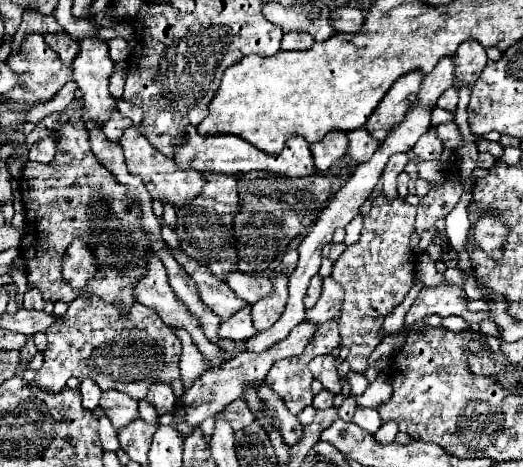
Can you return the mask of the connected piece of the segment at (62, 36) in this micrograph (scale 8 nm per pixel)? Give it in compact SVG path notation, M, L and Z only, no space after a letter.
M49 33L45 35L45 43L57 51L65 65L71 65L73 57L79 53L79 43L71 39L67 33Z

